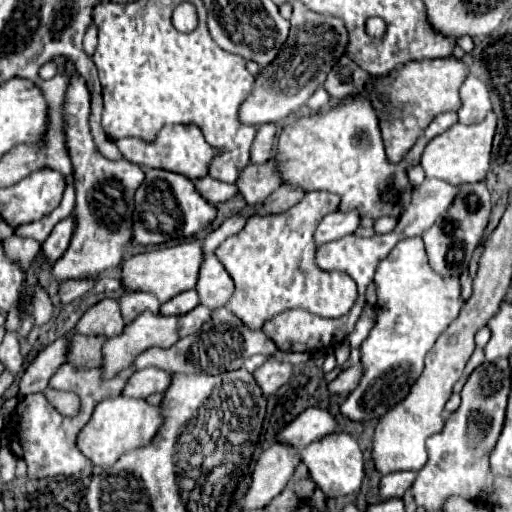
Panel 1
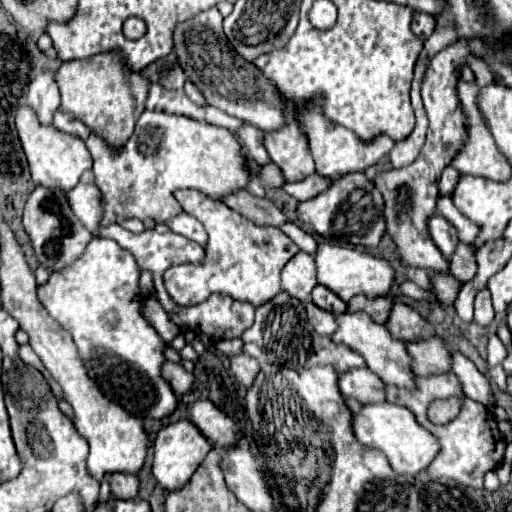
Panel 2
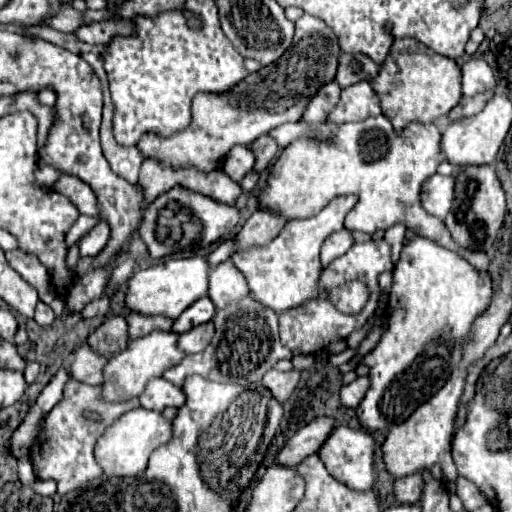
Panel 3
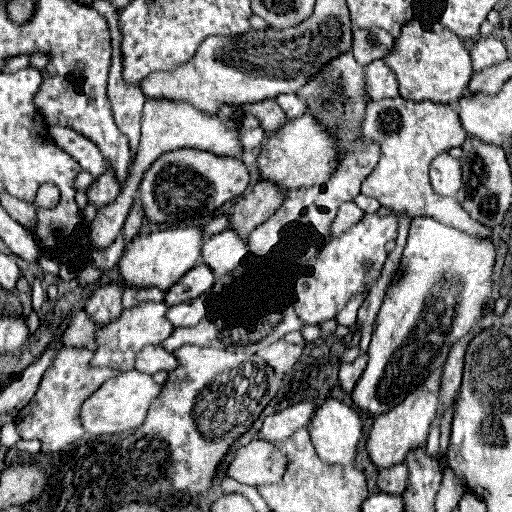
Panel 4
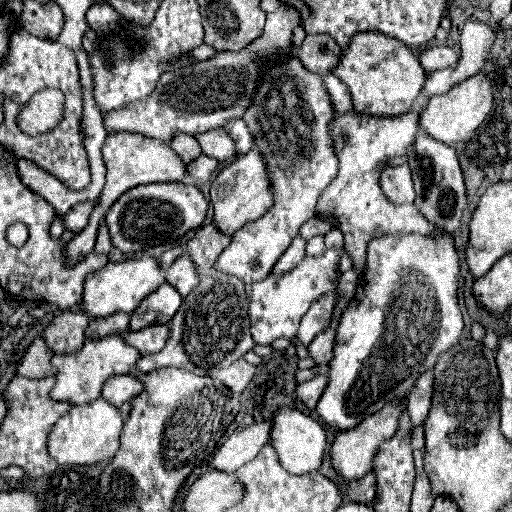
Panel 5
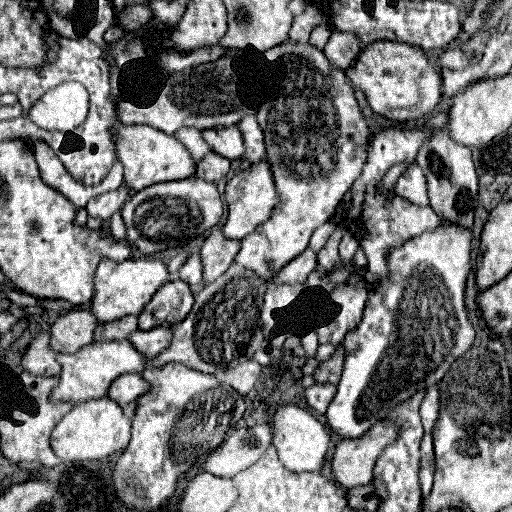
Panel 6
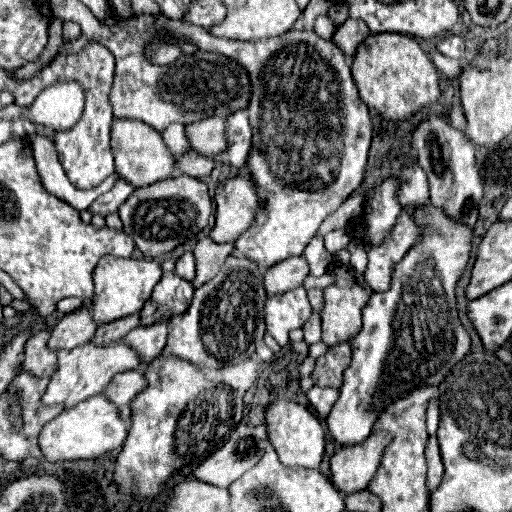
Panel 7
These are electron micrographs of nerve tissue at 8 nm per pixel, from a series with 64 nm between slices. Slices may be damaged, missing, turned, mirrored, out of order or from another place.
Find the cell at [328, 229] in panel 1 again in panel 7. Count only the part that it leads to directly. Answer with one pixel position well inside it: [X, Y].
[286, 277]

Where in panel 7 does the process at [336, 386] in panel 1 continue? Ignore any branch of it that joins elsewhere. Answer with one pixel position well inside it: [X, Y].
[322, 399]

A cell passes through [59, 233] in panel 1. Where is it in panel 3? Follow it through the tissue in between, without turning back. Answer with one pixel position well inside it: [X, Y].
[90, 246]

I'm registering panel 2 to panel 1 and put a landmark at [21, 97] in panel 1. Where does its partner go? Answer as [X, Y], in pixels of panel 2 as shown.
[491, 97]

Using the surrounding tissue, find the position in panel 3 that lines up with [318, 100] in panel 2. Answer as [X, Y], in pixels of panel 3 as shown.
[205, 109]

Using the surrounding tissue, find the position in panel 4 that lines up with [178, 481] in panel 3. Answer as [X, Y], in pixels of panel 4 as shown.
[174, 437]

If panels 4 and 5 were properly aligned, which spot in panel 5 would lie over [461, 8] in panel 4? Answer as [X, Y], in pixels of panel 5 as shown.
[413, 20]

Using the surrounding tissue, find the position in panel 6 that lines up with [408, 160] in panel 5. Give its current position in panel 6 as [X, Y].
[426, 167]

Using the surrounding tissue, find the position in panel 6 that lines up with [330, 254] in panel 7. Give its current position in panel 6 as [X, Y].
[332, 249]

